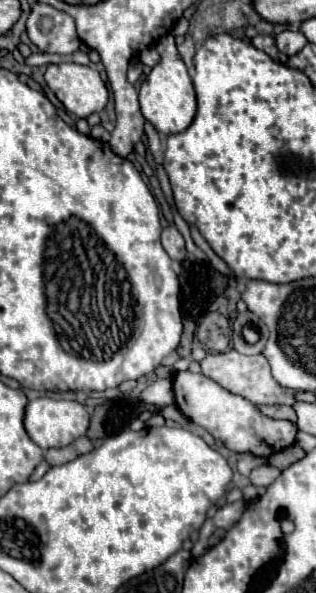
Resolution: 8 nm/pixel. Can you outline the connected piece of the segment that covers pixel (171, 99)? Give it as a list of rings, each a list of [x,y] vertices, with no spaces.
[[[167,35],[157,43],[157,51],[161,55],[161,61],[151,69],[151,73],[145,77],[145,81],[139,87],[139,105],[141,113],[147,121],[153,123],[153,127],[159,133],[171,135],[185,131],[191,125],[191,119],[195,117],[197,111],[197,101],[195,101],[195,91],[193,91],[193,81],[187,73],[187,67],[183,59],[177,53],[175,47],[175,37]]]

